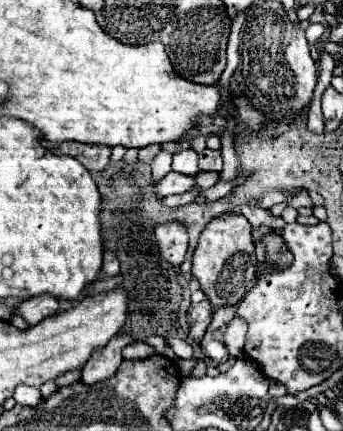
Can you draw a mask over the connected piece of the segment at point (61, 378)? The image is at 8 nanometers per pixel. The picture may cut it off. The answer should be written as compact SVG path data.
M77 368L77 370L69 370L69 372L59 374L59 376L55 378L55 384L57 384L57 386L69 386L69 384L73 384L73 382L79 380L79 378L81 378L81 370Z

